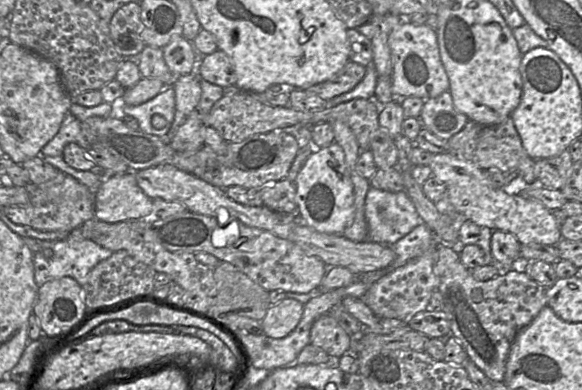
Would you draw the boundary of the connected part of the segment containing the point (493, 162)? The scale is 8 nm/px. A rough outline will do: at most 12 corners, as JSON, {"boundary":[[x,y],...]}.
{"boundary":[[509,116],[496,125],[468,120],[449,152],[480,169],[516,169],[536,180]]}

